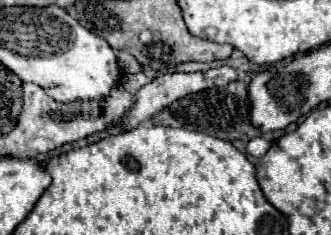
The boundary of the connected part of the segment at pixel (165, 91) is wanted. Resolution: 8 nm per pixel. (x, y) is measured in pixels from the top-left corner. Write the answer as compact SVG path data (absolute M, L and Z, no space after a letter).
M218 66L218 68L212 68L212 70L206 70L206 72L192 72L192 74L164 74L164 76L158 76L154 78L150 84L142 86L138 92L136 92L136 104L132 106L132 110L126 114L126 118L120 122L120 130L130 130L130 128L136 128L140 122L146 122L150 120L152 116L156 116L162 108L170 106L172 102L188 96L188 94L196 94L196 92L202 92L206 88L212 88L212 86L224 86L228 82L236 80L236 70L232 66Z

